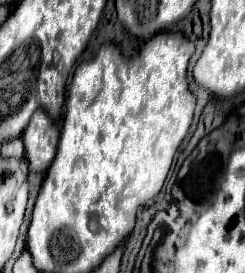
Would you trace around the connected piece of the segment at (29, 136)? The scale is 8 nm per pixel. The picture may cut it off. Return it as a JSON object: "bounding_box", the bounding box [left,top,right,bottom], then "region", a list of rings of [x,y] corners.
{"bounding_box":[22,109,60,173],"region":[[[38,109],[38,113],[34,113],[26,131],[22,133],[30,171],[44,173],[50,167],[56,155],[58,135],[60,135],[58,125],[42,109]]]}

